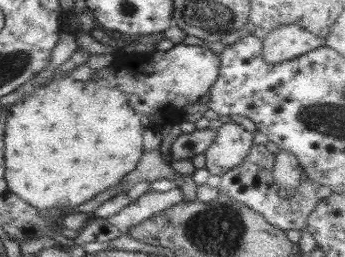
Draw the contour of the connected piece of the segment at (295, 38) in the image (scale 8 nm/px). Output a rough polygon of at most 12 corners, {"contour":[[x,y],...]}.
{"contour":[[280,25],[262,41],[267,63],[278,64],[325,42],[300,25]]}

